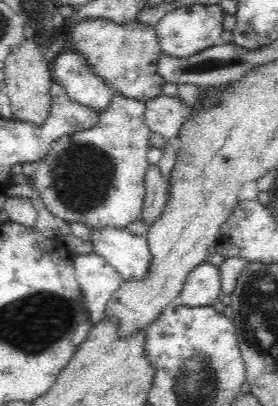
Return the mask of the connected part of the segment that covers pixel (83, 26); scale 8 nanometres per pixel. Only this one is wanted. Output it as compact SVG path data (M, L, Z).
M105 18L82 19L72 26L68 37L75 46L72 51L82 53L88 67L114 92L143 103L162 95L162 88L167 82L157 71L161 50L155 27L139 23L137 19L124 24Z

